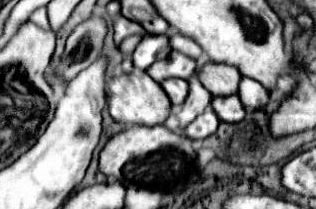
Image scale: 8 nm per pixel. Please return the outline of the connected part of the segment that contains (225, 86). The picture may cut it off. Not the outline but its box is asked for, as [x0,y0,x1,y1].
[199,62,241,96]

